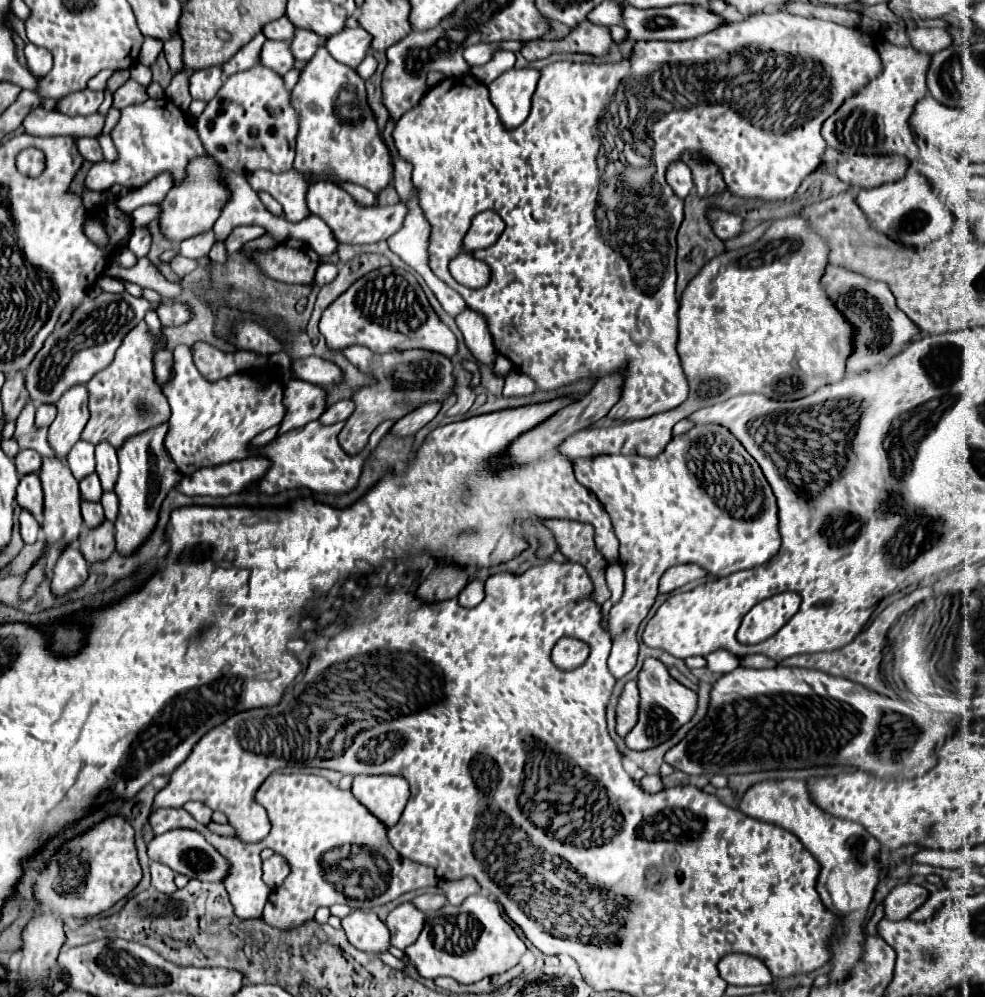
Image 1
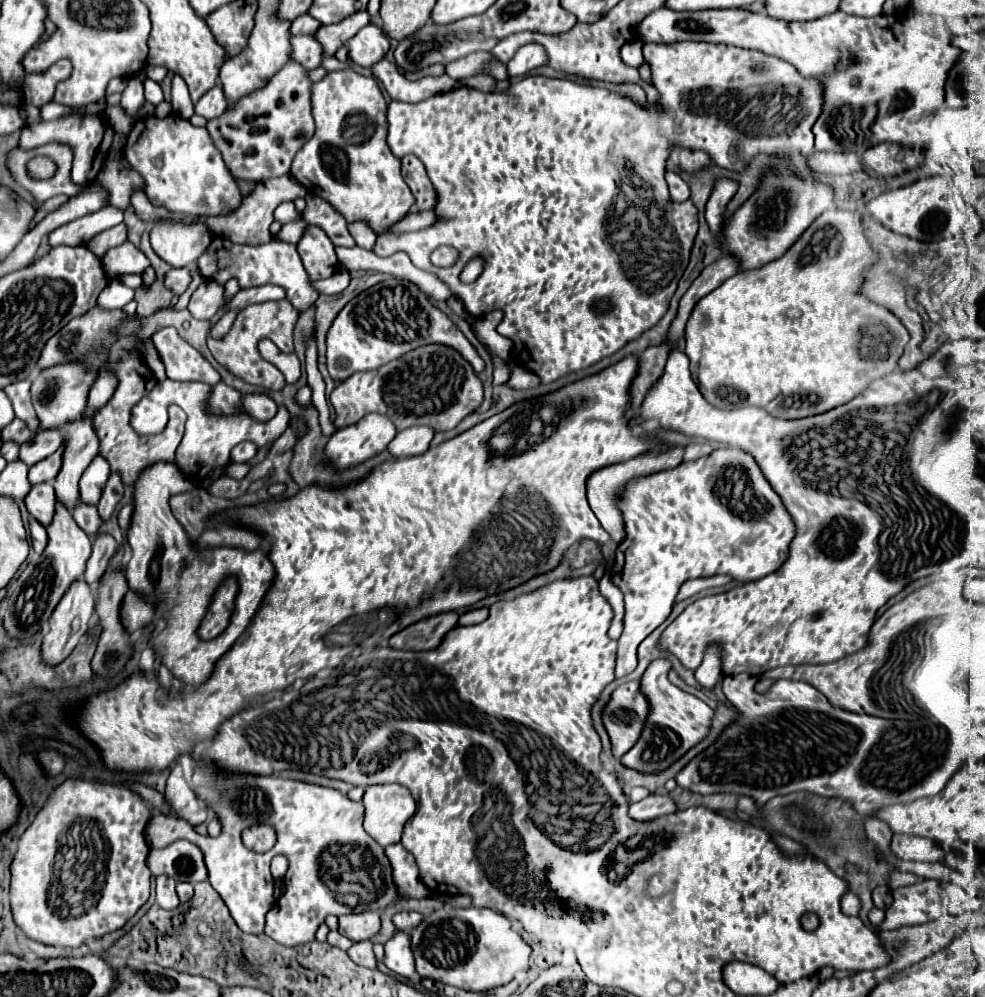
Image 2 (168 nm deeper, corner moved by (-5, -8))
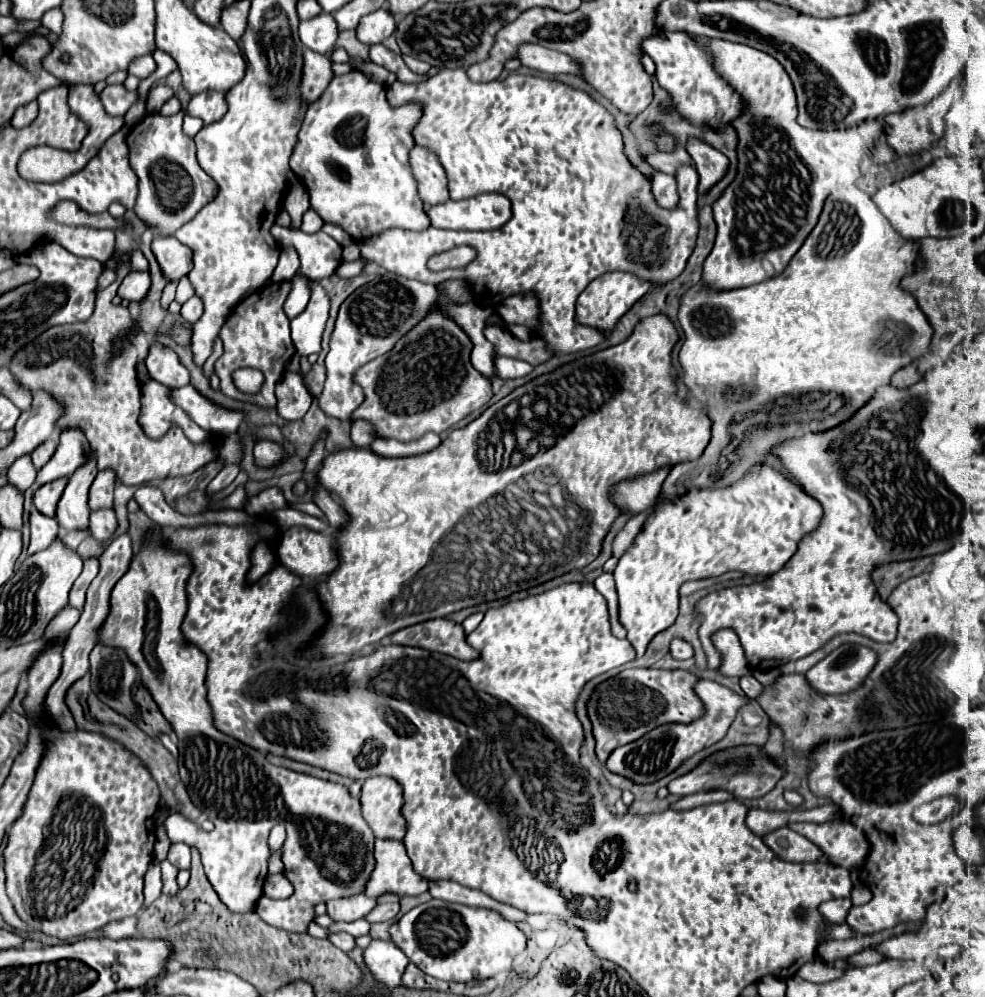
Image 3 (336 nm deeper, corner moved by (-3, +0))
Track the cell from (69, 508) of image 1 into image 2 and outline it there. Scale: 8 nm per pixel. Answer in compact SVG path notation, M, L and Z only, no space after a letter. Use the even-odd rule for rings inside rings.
M57 503L57 511L51 525L47 527L47 535L49 543L43 555L39 557L37 567L25 567L25 571L17 577L17 581L11 583L7 589L7 611L3 615L3 627L7 635L13 639L29 639L37 631L45 629L53 609L57 607L65 591L71 587L71 583L81 579L85 563L91 555L89 537L77 527L69 509L65 511L61 503Z

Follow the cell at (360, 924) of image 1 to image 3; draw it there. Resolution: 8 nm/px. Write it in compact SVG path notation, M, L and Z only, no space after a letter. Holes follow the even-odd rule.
M361 893L351 899L327 901L327 915L333 921L357 921L357 919L363 919L369 911L373 911L375 905L377 905L377 899L371 899Z

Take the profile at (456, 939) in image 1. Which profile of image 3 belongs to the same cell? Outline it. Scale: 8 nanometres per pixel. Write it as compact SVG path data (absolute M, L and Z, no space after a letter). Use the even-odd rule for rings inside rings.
M431 899L429 903L417 905L409 913L405 913L395 925L391 925L389 933L397 947L401 947L403 953L407 953L411 963L415 963L427 975L441 981L483 981L495 977L501 971L511 971L515 957L525 949L525 935L519 931L515 923L503 919L497 911L447 903L439 899Z

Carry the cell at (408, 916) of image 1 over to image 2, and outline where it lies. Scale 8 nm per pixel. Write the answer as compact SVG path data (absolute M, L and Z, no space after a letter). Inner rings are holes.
M397 931L387 943L385 943L385 957L383 963L387 969L393 973L405 977L405 979L415 979L415 961L413 961L413 951L411 951L411 941L407 931Z

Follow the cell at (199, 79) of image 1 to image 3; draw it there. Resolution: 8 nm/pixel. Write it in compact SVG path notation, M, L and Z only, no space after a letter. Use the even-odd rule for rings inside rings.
M203 91L191 97L187 105L187 113L193 117L201 117L207 123L213 123L215 119L221 119L227 111L227 103L223 99L223 93L219 91Z

